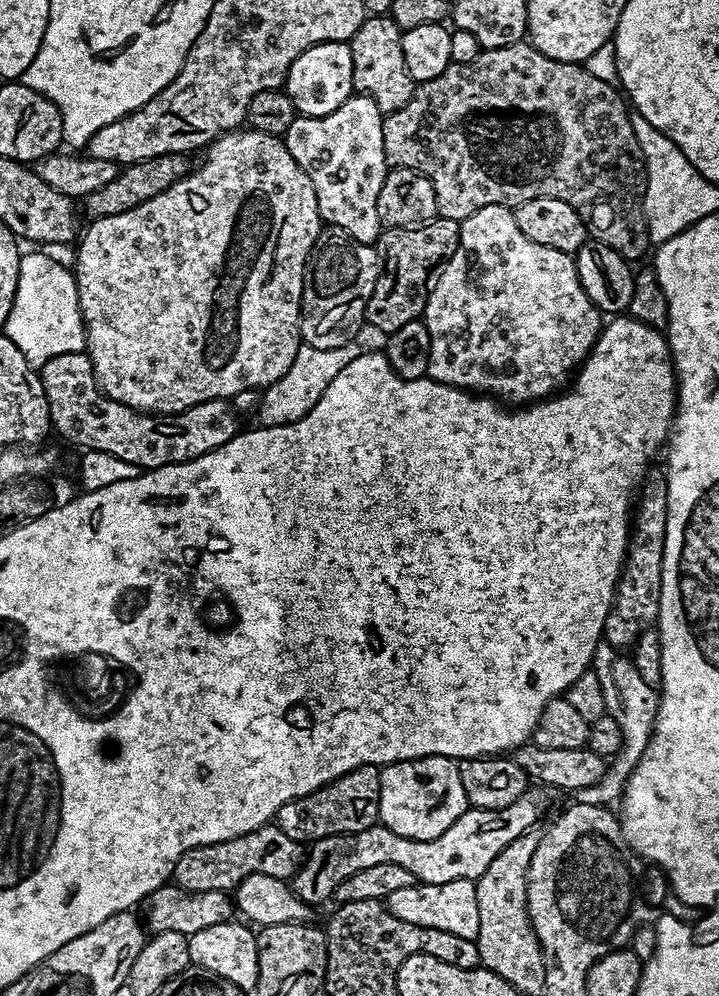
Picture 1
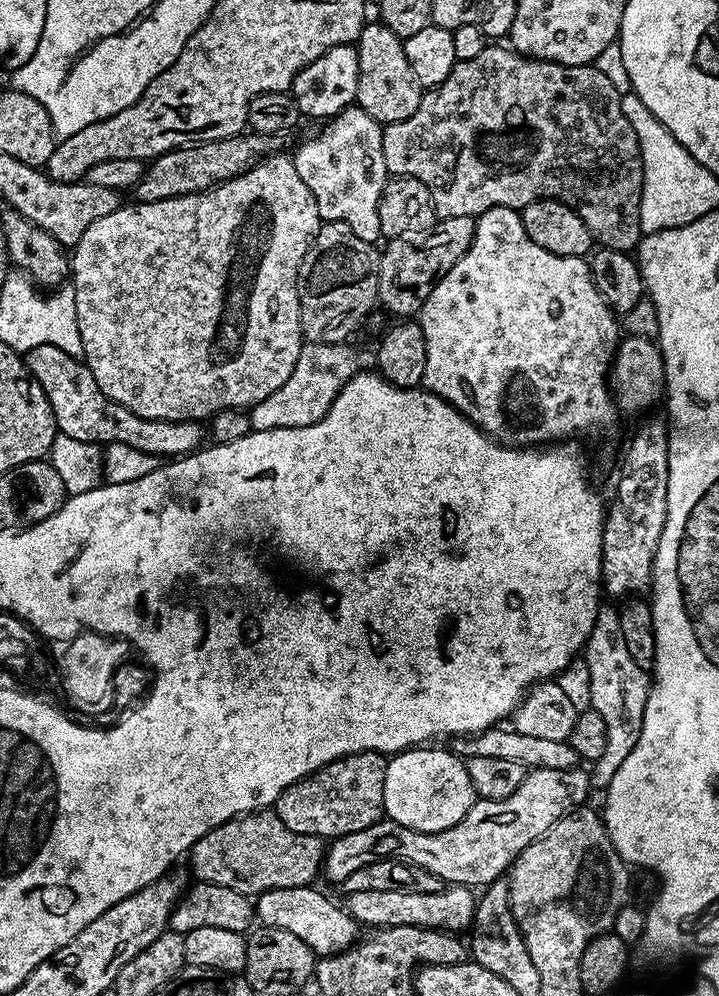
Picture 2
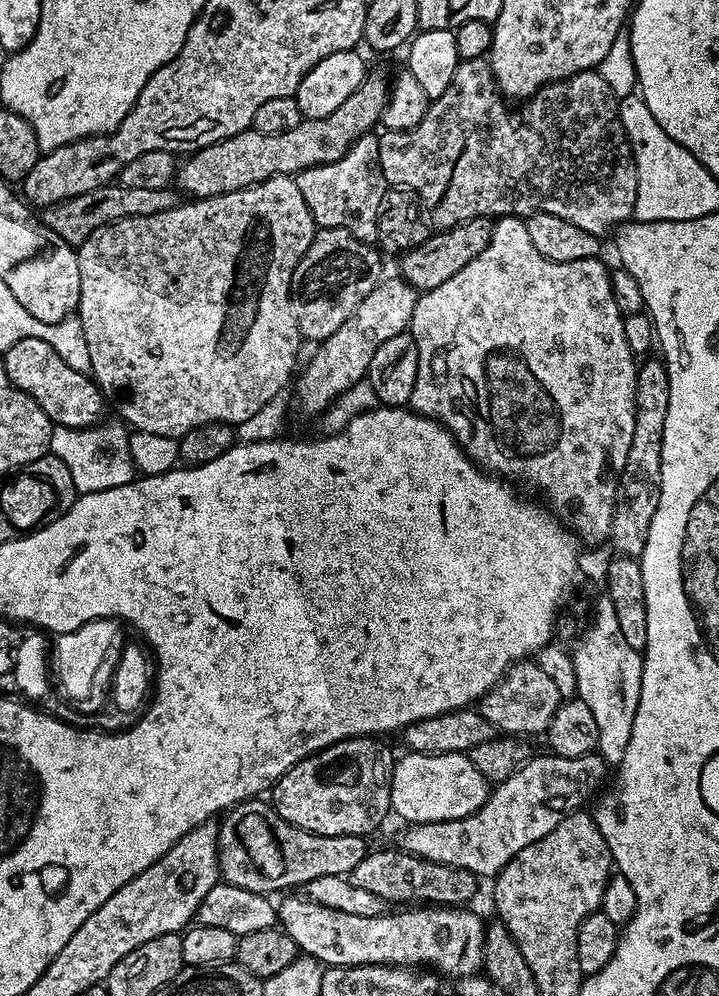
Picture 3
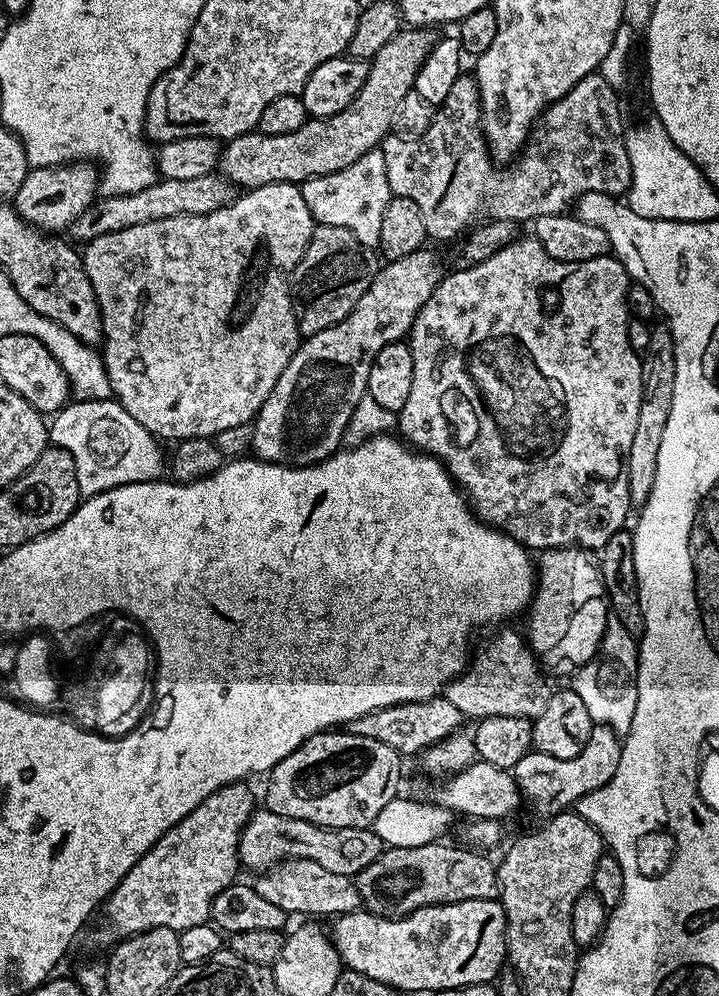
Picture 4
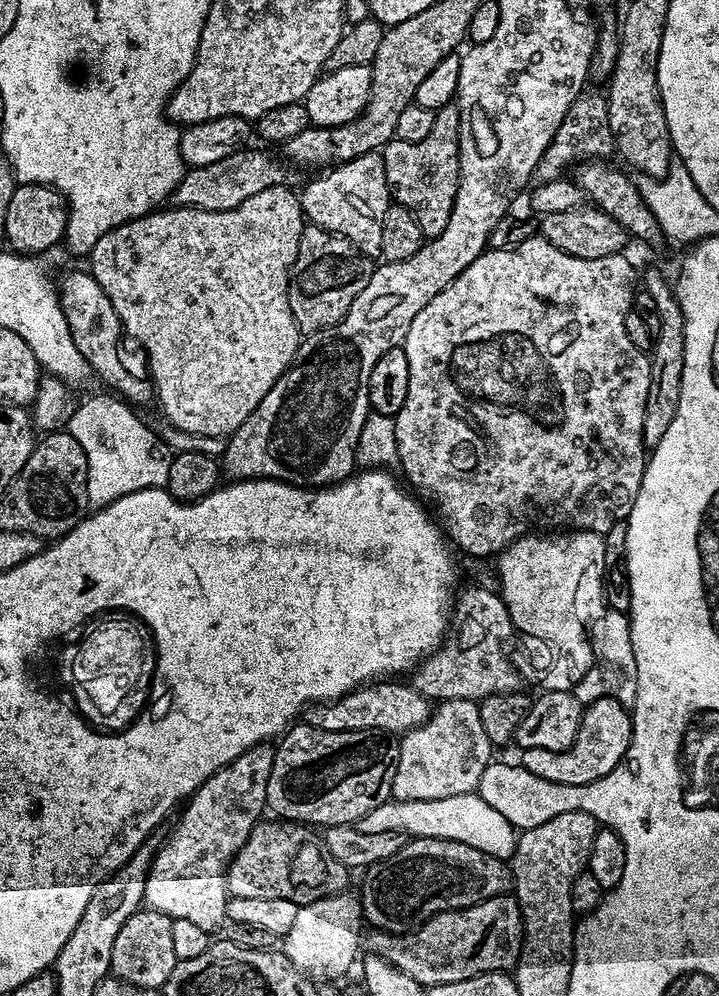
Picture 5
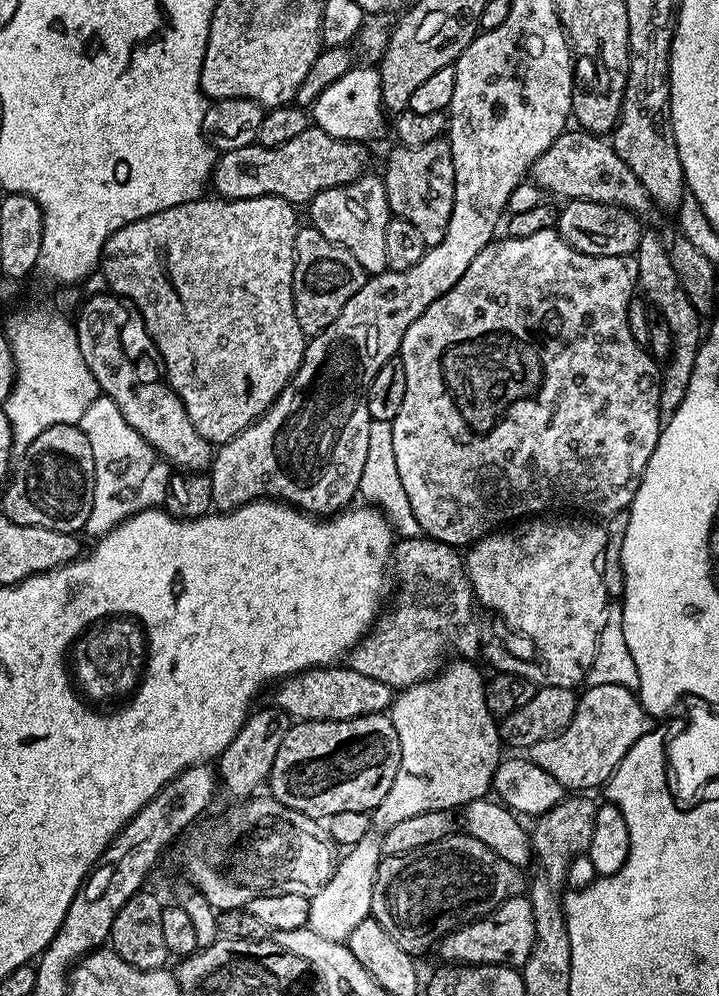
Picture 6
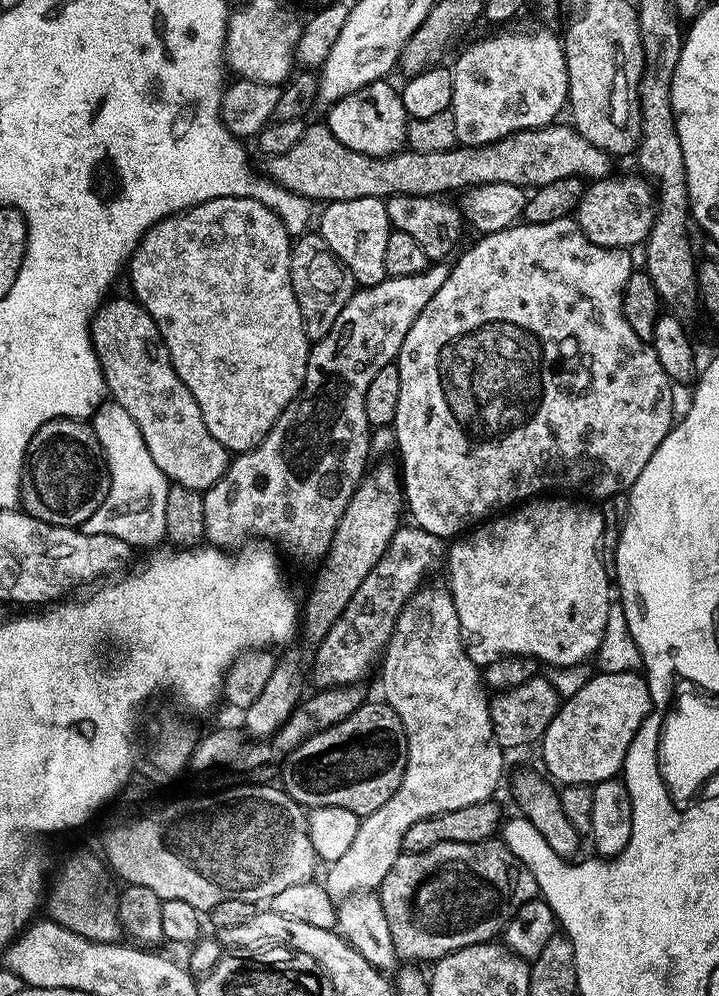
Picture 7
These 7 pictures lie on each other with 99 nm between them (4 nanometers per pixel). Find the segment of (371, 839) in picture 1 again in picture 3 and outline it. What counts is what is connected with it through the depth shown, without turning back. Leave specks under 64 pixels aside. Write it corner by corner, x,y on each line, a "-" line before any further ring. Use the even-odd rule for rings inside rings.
555,754
547,755
533,755
532,759
527,760
522,766
522,770
510,774
510,778
495,785
489,791
488,801
474,814
461,820
443,820
442,822
414,824
405,827
405,832
400,836
399,847
423,860
473,872
477,878
495,877
496,873
501,872
516,857
518,850
526,850
526,846
530,846
534,842
538,842
538,838
550,834
550,830
554,830
554,826
558,826
558,822
565,820
571,812
577,811
583,805
580,803
587,796
594,795
596,787
604,780
606,765
598,754
579,756
578,758
566,758

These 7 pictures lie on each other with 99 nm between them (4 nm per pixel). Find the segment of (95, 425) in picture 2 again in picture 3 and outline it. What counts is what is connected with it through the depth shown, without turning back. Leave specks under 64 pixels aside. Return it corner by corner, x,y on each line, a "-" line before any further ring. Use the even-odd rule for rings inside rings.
22,338
2,352
2,362
10,382
19,392
25,392
42,406
53,425
72,428
88,428
99,425
106,408
106,397
89,373
79,373
59,357
42,338

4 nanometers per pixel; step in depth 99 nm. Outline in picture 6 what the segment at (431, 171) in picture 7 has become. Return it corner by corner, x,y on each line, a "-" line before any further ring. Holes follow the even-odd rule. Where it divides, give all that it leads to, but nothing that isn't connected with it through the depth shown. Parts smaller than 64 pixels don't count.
309,126
298,134
298,138
283,146
267,148
257,142
238,150
221,152
212,168
211,191
216,191
213,193
222,200
277,196
294,206
307,205
315,196
322,194
322,190
346,186
369,171
368,148
359,144
364,142
355,139
339,140
326,134
326,130
-
565,130
558,139
532,164
530,169
531,183
538,185
545,193
553,192
556,196
564,196
565,201
589,200
614,204
637,216
647,217
654,205
650,194
646,194
646,186
638,182
634,170
618,158
611,143
603,135
583,130

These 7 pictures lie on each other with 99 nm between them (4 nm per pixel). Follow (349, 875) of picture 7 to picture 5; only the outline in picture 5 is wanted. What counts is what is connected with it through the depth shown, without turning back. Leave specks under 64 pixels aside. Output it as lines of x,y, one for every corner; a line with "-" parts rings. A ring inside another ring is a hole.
441,700
424,724
399,737
400,753
391,799
441,800
454,794
476,792
482,770
493,763
494,745
482,730
480,705
475,700
-
355,895
323,896
309,904
300,905
294,926
282,937
282,951
289,962
309,977
340,976
352,968
356,960
356,947
361,947
362,909

